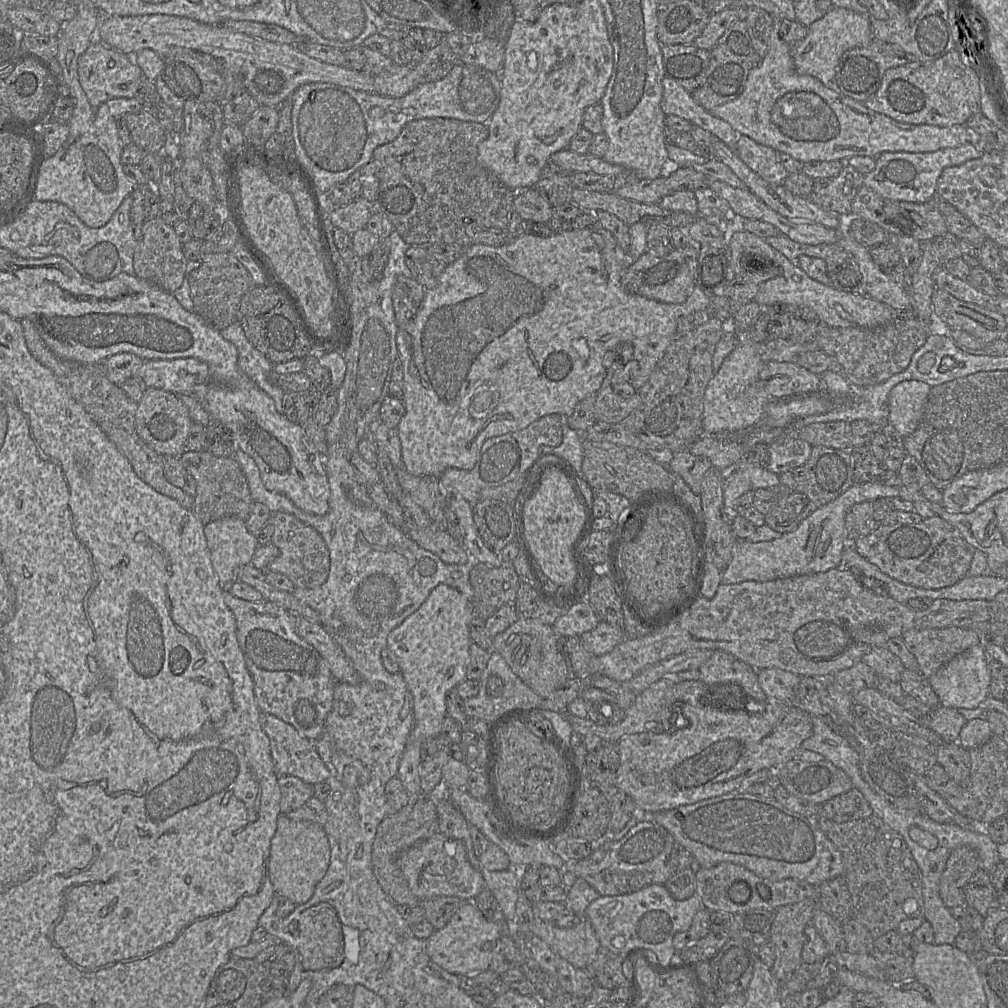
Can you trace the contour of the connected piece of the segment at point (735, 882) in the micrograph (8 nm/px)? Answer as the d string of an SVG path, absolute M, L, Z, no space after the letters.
M721 862L709 868L700 867L695 873L695 894L709 912L725 912L731 915L754 909L775 911L779 907L794 904L807 898L817 898L817 886L805 881L787 878L770 881L760 878L750 870L731 862Z

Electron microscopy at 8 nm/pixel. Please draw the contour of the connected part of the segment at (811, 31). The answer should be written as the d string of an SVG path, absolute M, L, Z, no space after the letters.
M833 7L822 18L807 27L807 35L798 44L791 44L795 69L810 75L830 88L836 67L844 52L867 46L872 40L870 16L861 15L845 8Z

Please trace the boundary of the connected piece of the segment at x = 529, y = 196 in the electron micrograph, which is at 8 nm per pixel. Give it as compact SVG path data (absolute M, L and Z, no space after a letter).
M533 187L516 192L513 209L524 221L547 223L553 216L553 206Z

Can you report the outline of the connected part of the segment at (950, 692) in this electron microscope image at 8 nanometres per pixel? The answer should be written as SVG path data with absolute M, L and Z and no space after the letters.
M975 645L956 655L929 678L941 706L950 708L977 708L989 696L991 684L990 658L984 647Z

